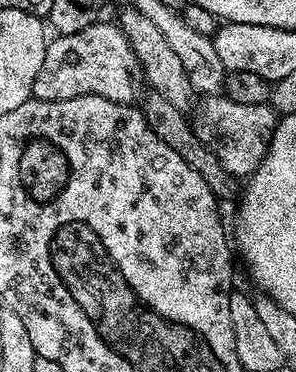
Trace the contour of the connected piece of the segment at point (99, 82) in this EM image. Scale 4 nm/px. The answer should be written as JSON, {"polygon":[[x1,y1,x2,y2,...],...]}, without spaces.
{"polygon":[[96,22,77,34,55,35,46,45,44,64,33,88,35,100,67,100,77,96,99,96,121,104,131,103,138,60,128,38,117,23]]}

